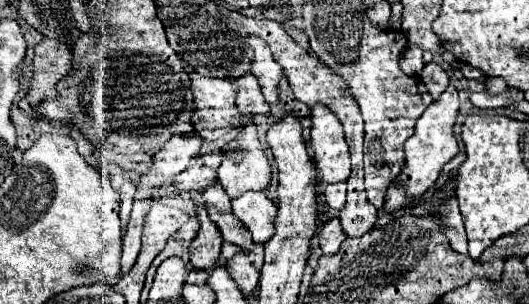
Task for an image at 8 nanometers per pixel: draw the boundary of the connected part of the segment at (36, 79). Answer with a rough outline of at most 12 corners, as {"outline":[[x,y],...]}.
{"outline":[[43,37],[35,45],[33,79],[19,109],[57,97],[55,85],[71,69],[71,49]]}

